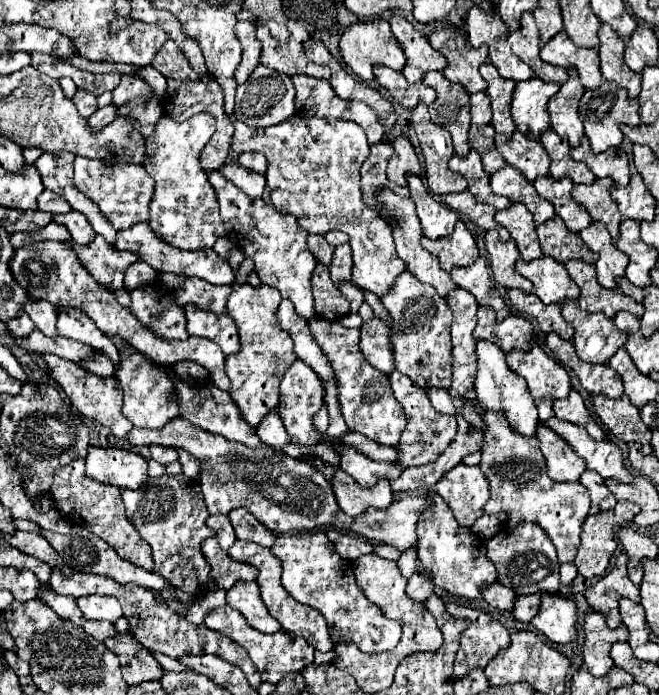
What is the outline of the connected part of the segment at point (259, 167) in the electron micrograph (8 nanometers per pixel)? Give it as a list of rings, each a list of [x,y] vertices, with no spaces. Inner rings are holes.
[[[241,153],[239,165],[243,165],[249,171],[255,171],[255,173],[265,173],[265,169],[267,169],[265,157],[261,157],[261,153]]]

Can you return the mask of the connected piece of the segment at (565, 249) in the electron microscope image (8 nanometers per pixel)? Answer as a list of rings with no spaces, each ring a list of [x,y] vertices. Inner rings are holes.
[[[553,217],[545,221],[545,225],[539,225],[537,235],[543,255],[549,255],[559,263],[565,263],[569,259],[583,259],[593,265],[597,261],[597,253],[593,253],[577,233],[569,231],[561,217]]]

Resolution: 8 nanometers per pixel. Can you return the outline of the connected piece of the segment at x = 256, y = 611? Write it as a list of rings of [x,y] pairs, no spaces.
[[[239,581],[227,591],[227,605],[241,611],[247,623],[261,633],[277,633],[281,625],[269,615],[267,607],[259,597],[259,587],[255,581]]]

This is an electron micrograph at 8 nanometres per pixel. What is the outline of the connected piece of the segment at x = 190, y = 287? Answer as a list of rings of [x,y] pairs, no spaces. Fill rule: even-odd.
[[[191,277],[191,279],[185,279],[179,291],[173,291],[173,297],[179,305],[195,303],[201,309],[223,313],[229,293],[231,293],[231,285],[209,285],[207,281]]]

